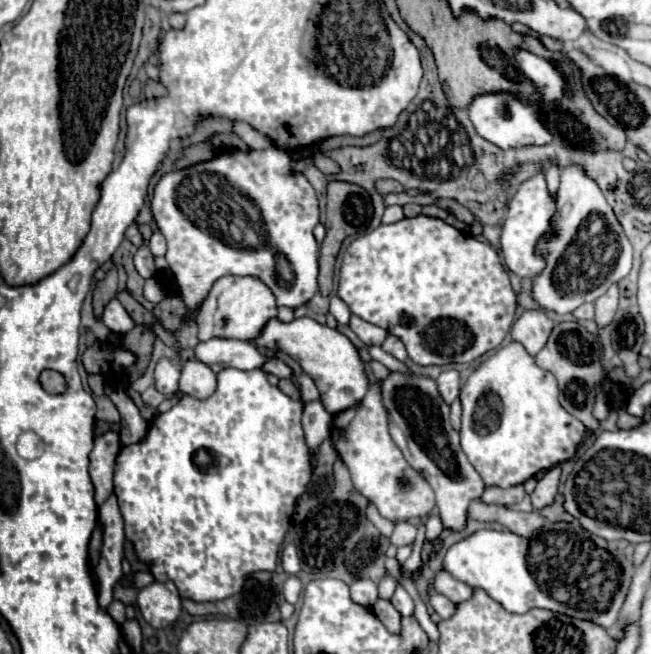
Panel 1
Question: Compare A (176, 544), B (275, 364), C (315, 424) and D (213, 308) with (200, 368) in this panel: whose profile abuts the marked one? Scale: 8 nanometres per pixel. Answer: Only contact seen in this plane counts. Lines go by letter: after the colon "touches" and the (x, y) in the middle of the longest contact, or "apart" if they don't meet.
A: touches (206, 397)
B: apart
C: apart
D: apart

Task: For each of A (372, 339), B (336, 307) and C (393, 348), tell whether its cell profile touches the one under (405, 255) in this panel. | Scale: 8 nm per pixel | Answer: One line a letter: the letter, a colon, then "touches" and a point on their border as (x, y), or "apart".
A: touches (370, 322)
B: touches (343, 301)
C: touches (405, 349)

